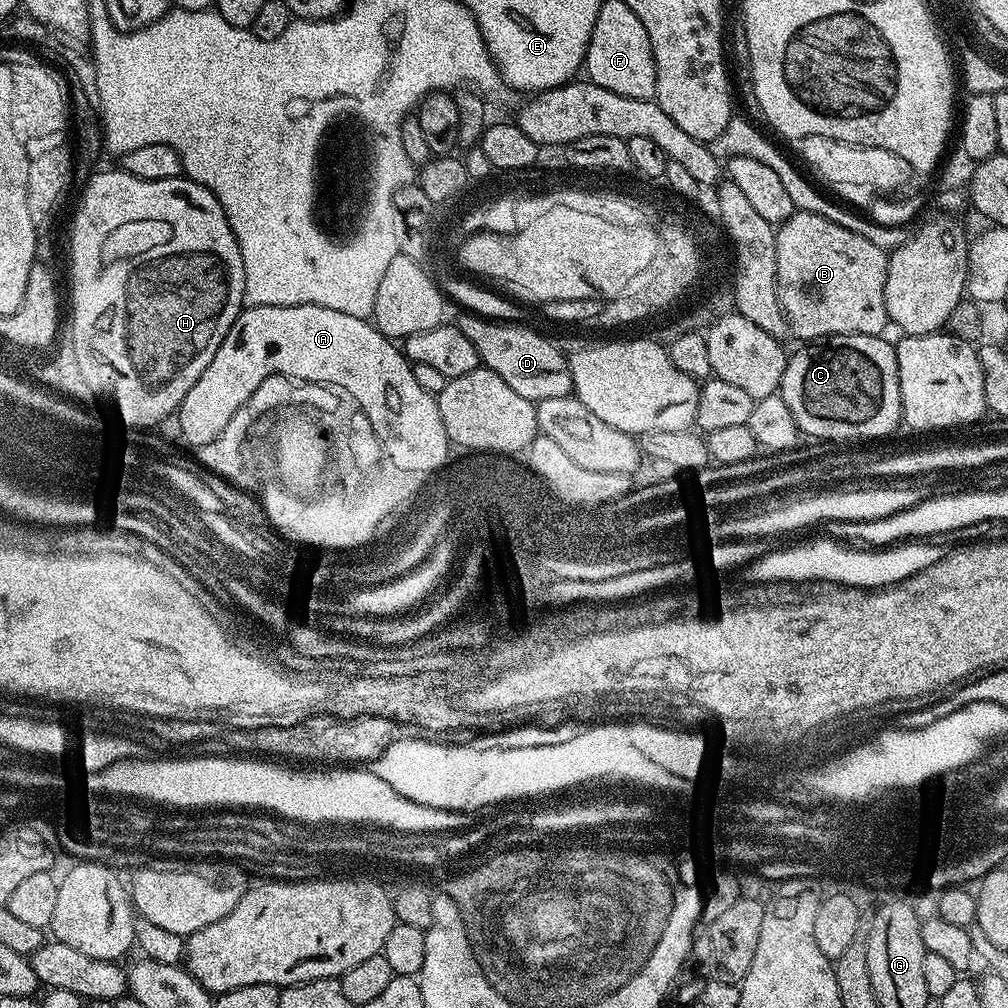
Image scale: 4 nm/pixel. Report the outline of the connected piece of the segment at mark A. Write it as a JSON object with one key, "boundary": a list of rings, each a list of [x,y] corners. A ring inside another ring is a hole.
{"boundary":[[[295,304],[294,306],[245,307],[236,316],[222,346],[210,358],[210,366],[182,398],[178,409],[180,422],[179,439],[192,444],[193,449],[204,443],[214,442],[230,418],[234,418],[248,399],[255,397],[260,390],[262,378],[268,372],[296,372],[296,376],[312,376],[312,380],[336,380],[344,384],[348,392],[353,392],[356,400],[368,408],[372,416],[372,428],[380,442],[383,455],[394,458],[405,470],[412,474],[418,468],[422,474],[432,474],[449,463],[448,431],[442,422],[439,399],[433,393],[422,390],[414,379],[412,364],[405,358],[403,351],[387,336],[381,334],[376,325],[368,320],[359,320],[338,310],[323,308],[317,304]]]}

